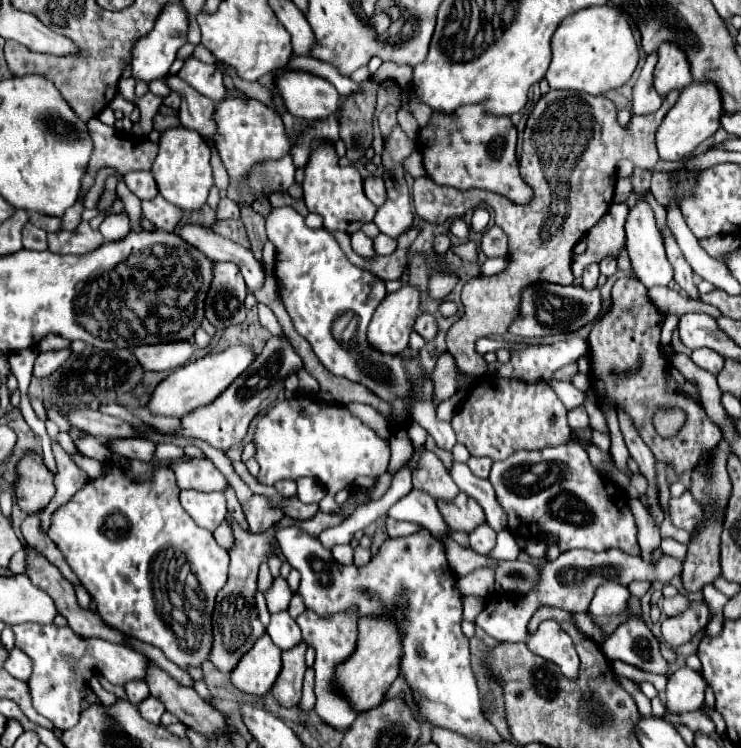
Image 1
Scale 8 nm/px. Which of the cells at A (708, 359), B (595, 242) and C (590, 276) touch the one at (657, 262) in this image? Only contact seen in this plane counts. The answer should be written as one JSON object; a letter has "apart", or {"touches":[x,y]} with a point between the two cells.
{"A":"apart","B":{"touches":[624,227]},"C":"apart"}

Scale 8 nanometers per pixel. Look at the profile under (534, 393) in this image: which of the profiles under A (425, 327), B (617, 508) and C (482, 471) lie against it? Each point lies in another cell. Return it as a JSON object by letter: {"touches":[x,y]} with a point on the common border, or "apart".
{"A":"apart","B":{"touches":[531,450]},"C":{"touches":[482,456]}}

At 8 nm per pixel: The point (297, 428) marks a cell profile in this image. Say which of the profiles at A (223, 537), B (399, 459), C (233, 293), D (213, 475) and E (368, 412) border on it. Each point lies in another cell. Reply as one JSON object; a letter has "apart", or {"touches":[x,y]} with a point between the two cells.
{"A":"apart","B":{"touches":[389,455]},"C":"apart","D":"apart","E":{"touches":[365,424]}}

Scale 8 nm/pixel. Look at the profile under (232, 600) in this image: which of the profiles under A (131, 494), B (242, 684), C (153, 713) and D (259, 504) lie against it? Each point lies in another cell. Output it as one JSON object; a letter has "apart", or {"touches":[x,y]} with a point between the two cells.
{"A":{"touches":[215,603]},"B":{"touches":[246,652]},"C":"apart","D":{"touches":[259,532]}}

